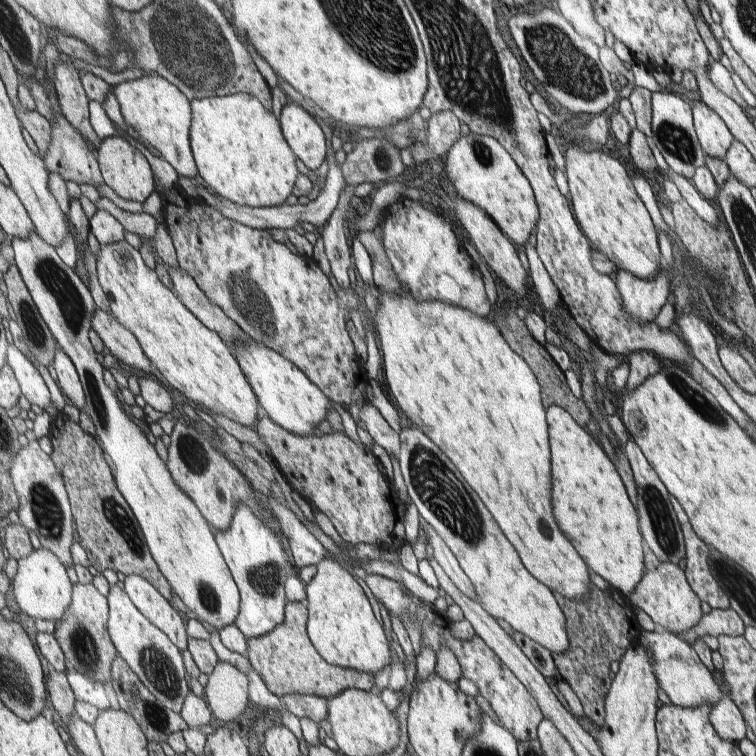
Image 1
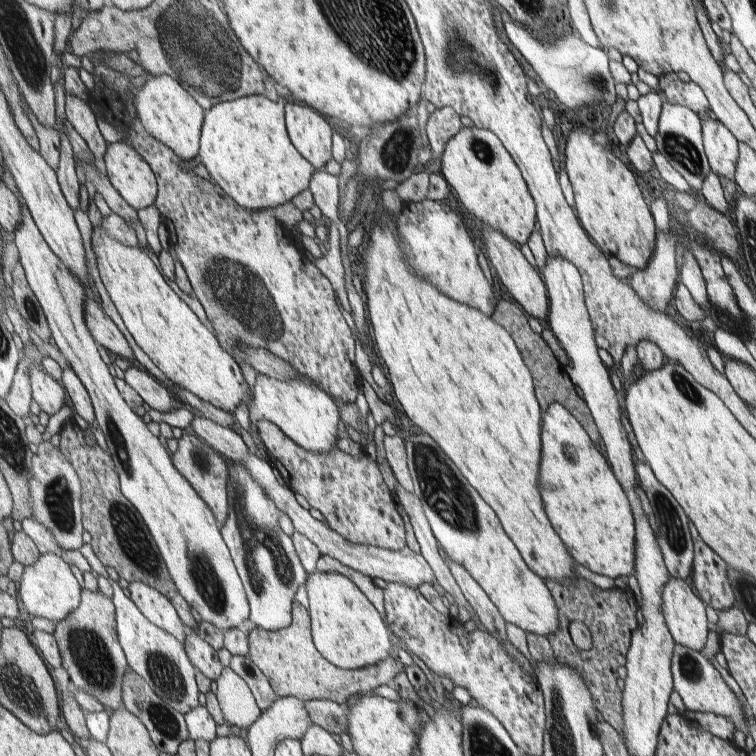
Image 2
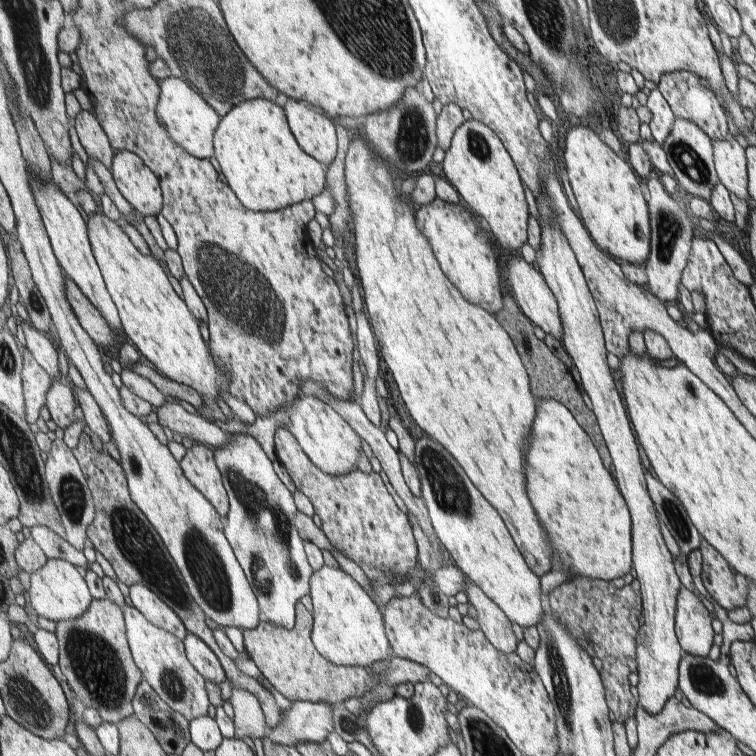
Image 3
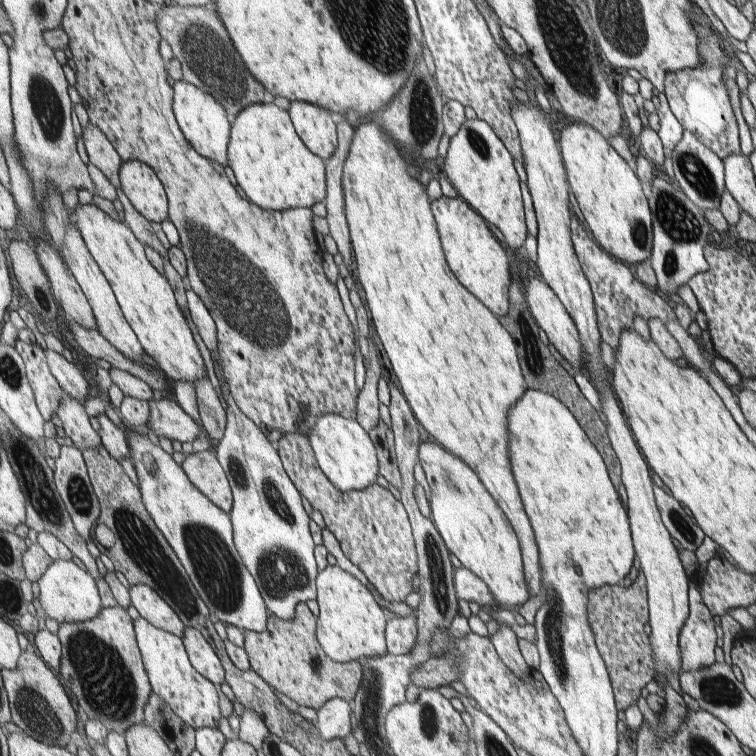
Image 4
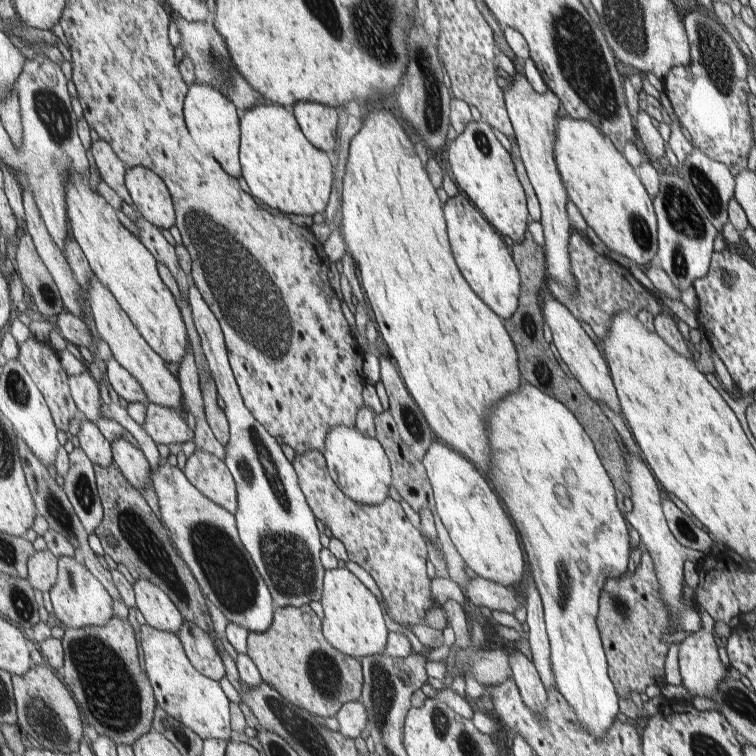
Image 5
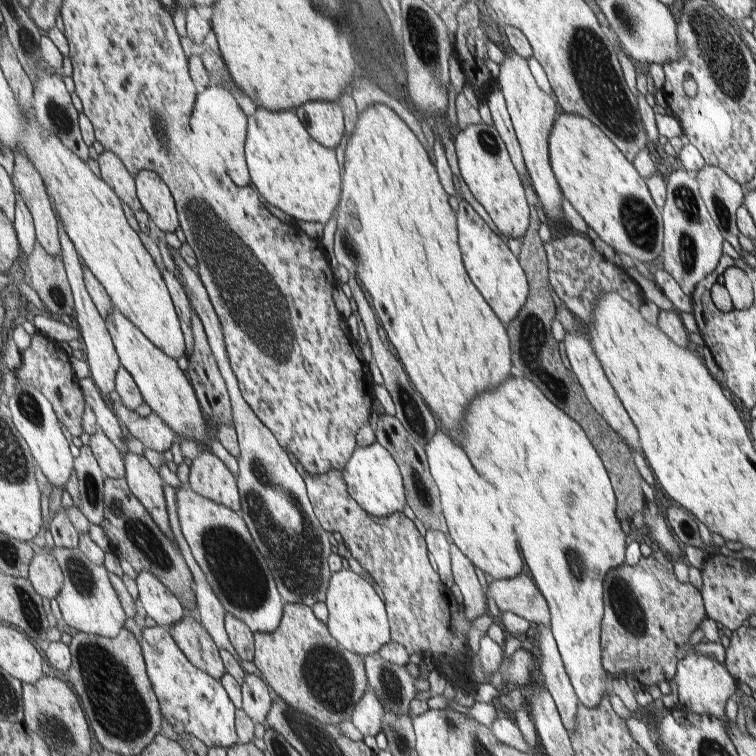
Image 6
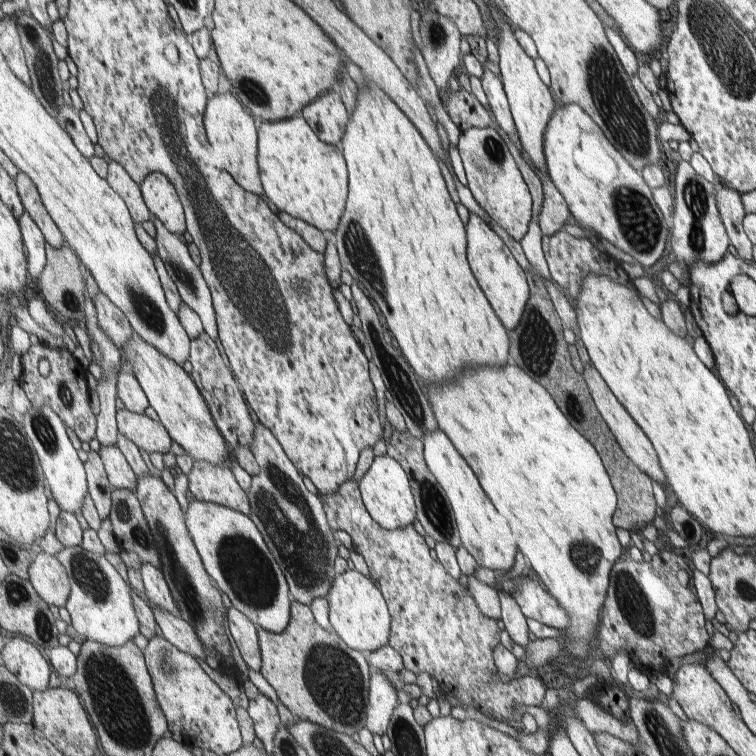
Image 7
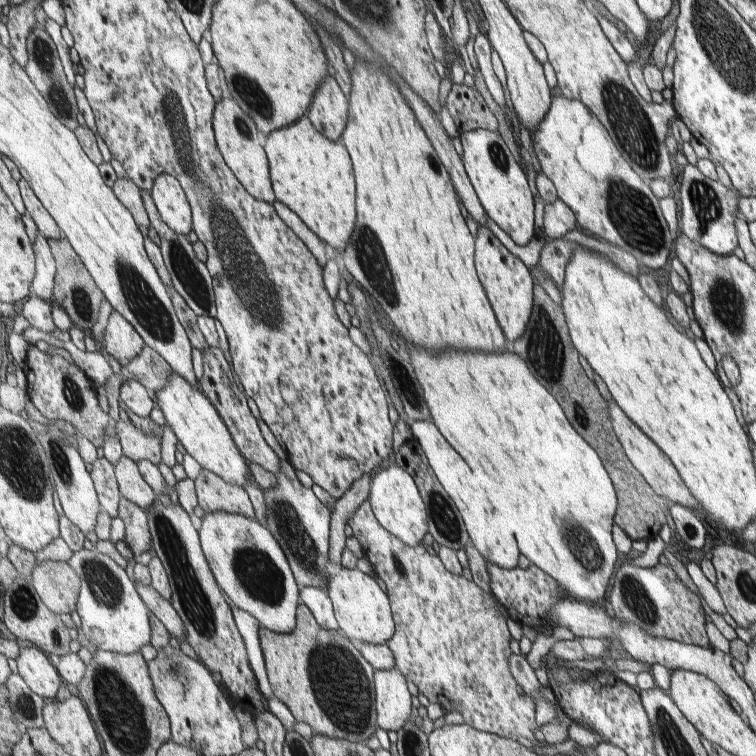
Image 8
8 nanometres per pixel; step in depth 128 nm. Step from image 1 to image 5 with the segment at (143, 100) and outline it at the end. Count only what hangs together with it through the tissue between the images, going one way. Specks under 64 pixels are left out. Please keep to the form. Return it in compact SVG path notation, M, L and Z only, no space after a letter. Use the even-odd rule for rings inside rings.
M195 82L190 86L184 104L184 116L194 140L203 150L211 151L217 162L235 178L243 180L240 148L242 143L241 118L236 104L218 88Z

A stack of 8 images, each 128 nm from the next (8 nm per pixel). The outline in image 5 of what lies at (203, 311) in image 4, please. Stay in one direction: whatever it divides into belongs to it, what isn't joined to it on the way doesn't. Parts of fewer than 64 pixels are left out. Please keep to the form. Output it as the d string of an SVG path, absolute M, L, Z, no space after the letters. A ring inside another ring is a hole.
M195 282L190 288L190 308L193 311L194 321L208 360L210 377L218 386L219 395L225 402L224 411L230 422L231 440L226 446L227 456L225 461L238 485L239 508L235 515L244 547L248 550L248 554L252 556L257 570L263 575L277 606L283 608L302 607L315 601L321 601L327 571L322 563L322 550L324 548L321 544L321 530L317 526L314 509L310 507L310 503L306 499L306 493L303 492L298 472L294 464L289 462L289 458L285 456L279 438L274 437L255 418L251 409L246 405L230 363L222 324L219 322L218 316L215 316L215 313L211 310L210 304L204 299Z

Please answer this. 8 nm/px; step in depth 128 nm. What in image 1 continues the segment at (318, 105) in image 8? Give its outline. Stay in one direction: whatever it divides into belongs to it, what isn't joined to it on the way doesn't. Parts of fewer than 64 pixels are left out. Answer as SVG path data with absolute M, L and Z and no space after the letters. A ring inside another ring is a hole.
M291 102L283 107L280 123L287 142L294 149L301 162L310 169L317 170L328 159L329 144L321 122L297 103Z

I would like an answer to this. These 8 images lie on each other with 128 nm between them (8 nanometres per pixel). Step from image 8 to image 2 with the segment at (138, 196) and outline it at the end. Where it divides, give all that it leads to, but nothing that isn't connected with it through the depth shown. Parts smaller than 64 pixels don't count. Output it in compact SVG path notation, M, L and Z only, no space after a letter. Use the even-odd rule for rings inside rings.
M67 95L65 100L65 114L67 122L71 123L77 132L87 141L89 148L99 161L103 161L108 149L108 142L103 138L99 124L97 124L97 112L87 101L77 96Z

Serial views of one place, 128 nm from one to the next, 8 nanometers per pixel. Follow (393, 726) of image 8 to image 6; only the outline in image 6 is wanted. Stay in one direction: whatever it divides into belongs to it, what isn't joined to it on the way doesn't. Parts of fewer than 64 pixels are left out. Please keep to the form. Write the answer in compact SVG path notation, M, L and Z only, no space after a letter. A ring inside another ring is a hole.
M371 686L366 690L365 696L359 701L353 715L353 725L361 731L364 736L377 736L383 728L383 716L385 706L375 689Z

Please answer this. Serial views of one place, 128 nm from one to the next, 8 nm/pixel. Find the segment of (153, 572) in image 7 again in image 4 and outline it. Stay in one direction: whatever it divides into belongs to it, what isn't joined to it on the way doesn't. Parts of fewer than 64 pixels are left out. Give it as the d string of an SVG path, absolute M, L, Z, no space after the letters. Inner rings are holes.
M139 583L131 588L132 604L145 620L157 628L183 637L186 624L174 608L171 608L161 595L148 584Z

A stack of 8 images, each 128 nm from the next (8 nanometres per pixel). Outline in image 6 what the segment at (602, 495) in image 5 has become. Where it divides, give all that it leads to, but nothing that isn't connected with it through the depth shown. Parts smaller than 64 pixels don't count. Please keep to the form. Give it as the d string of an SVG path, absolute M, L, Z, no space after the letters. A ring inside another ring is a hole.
M516 372L514 376L511 376L511 378L501 383L498 387L492 388L490 391L485 392L485 394L477 396L471 402L470 406L466 408L464 424L466 426L466 432L459 432L457 441L465 448L466 453L474 462L479 474L491 486L494 495L497 497L495 502L497 502L503 514L506 514L508 520L513 524L518 543L522 549L522 555L526 562L526 570L532 575L537 586L541 589L541 592L545 595L549 603L550 611L552 612L552 631L555 640L558 642L566 671L574 684L581 704L590 709L597 708L602 703L602 700L607 698L607 680L609 681L609 674L607 674L602 661L602 618L605 615L606 608L604 596L606 576L614 568L621 566L625 562L625 550L627 550L627 544L631 537L631 535L625 535L623 528L621 528L621 521L617 520L617 514L615 514L615 510L617 510L617 496L605 462L586 430L571 415L563 410L563 408L557 408L539 390L539 386L535 386L529 378L521 378L519 372Z

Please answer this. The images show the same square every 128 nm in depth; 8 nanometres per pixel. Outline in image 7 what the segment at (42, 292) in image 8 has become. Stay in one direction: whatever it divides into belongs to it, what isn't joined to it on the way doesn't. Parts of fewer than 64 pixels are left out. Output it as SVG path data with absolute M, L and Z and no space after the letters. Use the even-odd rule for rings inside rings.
M23 213L23 216L19 220L24 245L26 246L31 283L37 286L48 263L48 254L46 251L48 242L43 231L37 226L37 223L29 213Z

